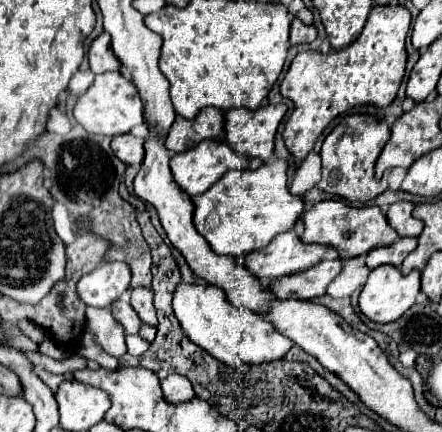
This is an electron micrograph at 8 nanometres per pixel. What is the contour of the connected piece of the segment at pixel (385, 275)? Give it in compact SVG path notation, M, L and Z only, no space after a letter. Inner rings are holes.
M380 265L378 269L370 271L364 283L364 289L360 293L358 305L360 305L360 311L372 321L390 323L390 321L396 321L414 305L418 293L420 293L420 271L410 271L410 275L404 275L396 265Z

